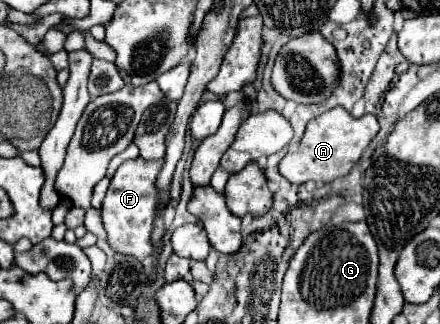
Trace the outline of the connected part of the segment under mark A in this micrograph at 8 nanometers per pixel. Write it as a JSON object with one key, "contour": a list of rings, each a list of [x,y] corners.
{"contour":[[[333,108],[313,118],[307,124],[305,134],[299,142],[299,150],[285,154],[285,158],[279,162],[279,172],[291,184],[305,184],[309,180],[333,182],[335,178],[345,176],[355,166],[361,152],[367,148],[367,144],[375,138],[377,132],[379,132],[379,122],[373,114],[365,114],[363,118],[353,118],[347,110]]]}

